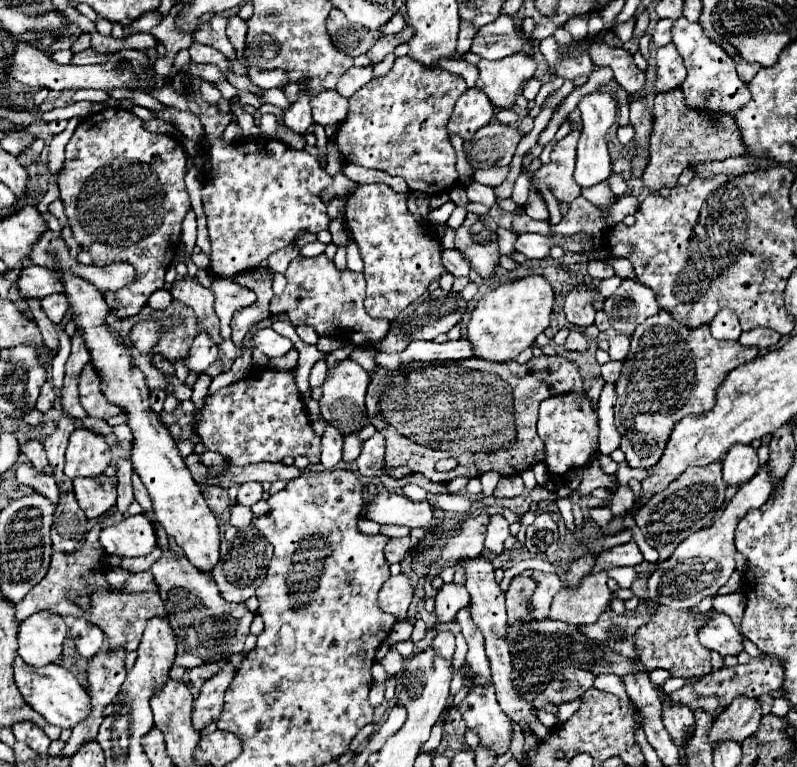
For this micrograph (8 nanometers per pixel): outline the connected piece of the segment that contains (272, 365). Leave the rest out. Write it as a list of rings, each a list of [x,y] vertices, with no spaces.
[[[292,348],[287,354],[279,358],[270,359],[267,367],[273,370],[290,370],[297,365],[299,353]]]

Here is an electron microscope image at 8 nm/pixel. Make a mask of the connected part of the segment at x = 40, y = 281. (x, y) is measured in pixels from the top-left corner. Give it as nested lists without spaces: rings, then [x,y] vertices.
[[[38,264],[24,268],[24,274],[18,278],[18,290],[30,298],[44,298],[54,292],[64,292],[64,284],[56,270],[48,270]]]

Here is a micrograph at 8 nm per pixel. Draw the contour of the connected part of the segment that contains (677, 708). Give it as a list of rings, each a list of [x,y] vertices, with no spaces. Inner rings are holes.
[[[658,688],[658,698],[662,702],[662,722],[672,734],[678,746],[684,746],[684,734],[694,730],[694,714],[682,702],[674,702],[664,690]]]

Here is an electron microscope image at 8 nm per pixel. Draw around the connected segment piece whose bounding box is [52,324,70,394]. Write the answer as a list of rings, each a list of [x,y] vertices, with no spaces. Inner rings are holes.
[[[56,324],[56,330],[58,330],[58,338],[60,338],[60,348],[52,360],[52,384],[56,388],[56,394],[60,394],[62,380],[64,380],[64,364],[70,354],[70,338],[68,338],[66,330],[62,328],[62,324]]]

